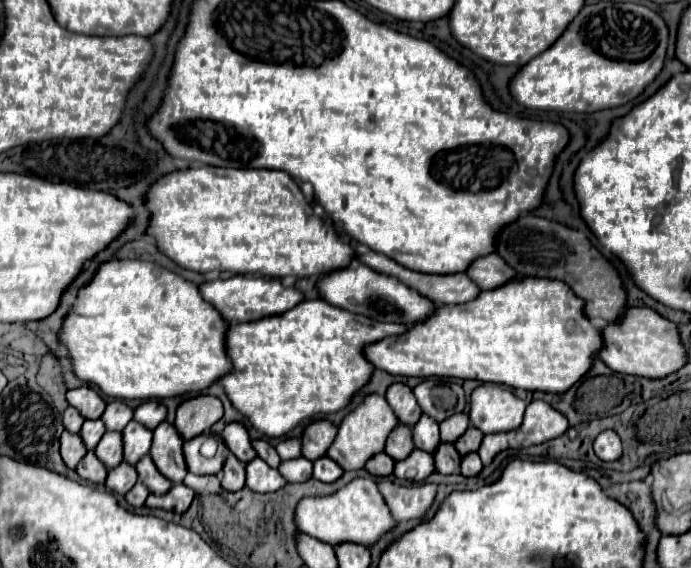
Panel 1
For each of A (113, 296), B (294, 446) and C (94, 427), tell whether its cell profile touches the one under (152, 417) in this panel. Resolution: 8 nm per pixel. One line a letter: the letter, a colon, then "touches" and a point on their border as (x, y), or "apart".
A: touches (152, 398)
B: apart
C: apart

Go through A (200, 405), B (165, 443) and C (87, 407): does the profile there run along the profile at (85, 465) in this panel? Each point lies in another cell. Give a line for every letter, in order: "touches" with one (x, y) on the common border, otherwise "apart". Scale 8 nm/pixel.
A: apart
B: apart
C: apart

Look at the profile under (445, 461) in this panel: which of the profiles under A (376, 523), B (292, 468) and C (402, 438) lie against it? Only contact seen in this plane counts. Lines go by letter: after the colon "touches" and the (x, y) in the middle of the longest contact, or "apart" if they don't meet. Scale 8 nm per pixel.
A: apart
B: apart
C: apart

